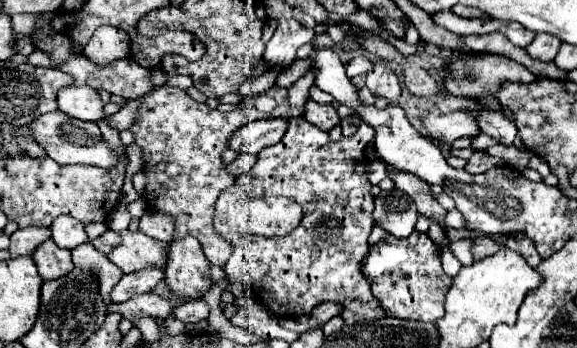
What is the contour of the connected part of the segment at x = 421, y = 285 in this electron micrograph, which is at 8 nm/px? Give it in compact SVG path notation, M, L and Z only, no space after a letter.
M414 231L406 239L386 241L382 249L380 243L370 247L362 271L368 277L372 293L386 315L432 323L444 315L444 299L452 285L452 279L442 271L440 249L430 241L426 233Z

